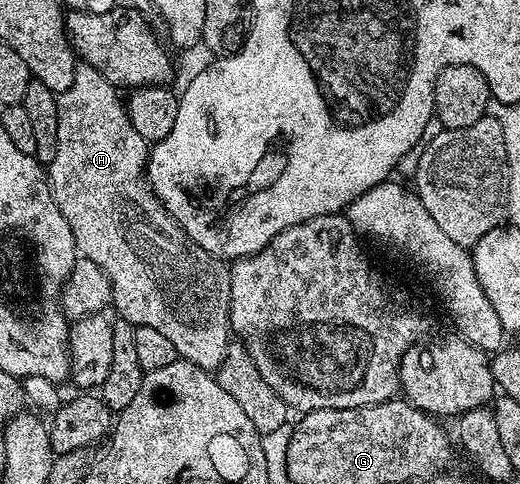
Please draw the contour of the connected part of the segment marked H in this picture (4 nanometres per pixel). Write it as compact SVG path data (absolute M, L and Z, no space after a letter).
M78 68L74 72L74 82L72 85L65 90L63 94L58 95L58 127L56 128L56 136L58 137L58 147L54 153L54 158L48 164L48 177L50 179L50 190L54 194L56 204L60 208L60 212L64 212L64 220L68 220L68 224L72 228L72 236L74 237L74 243L78 245L78 252L81 257L92 260L92 264L100 264L100 268L110 277L110 288L112 291L112 306L116 311L117 317L127 318L132 325L136 326L147 326L148 328L156 328L164 337L169 340L172 344L176 344L176 352L178 353L179 359L196 364L200 368L214 372L217 371L219 364L224 360L227 350L232 345L232 331L230 329L230 266L227 265L223 259L217 258L216 255L208 253L204 248L200 248L200 244L196 244L196 240L192 240L192 236L188 236L188 232L184 232L184 228L171 214L169 214L164 208L164 204L160 199L154 195L153 188L150 187L150 179L146 176L146 163L148 161L148 144L140 136L140 132L136 132L136 128L132 128L132 120L126 114L126 108L124 105L123 95L118 95L119 87L115 85L109 78L105 78L99 70L91 70L89 68Z

